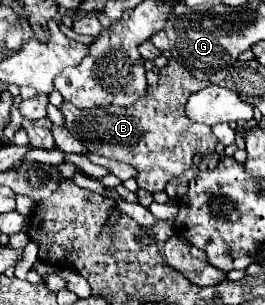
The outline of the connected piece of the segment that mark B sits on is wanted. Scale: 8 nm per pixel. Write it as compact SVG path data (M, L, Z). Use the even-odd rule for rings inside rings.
M169 58L167 66L159 68L159 82L147 88L147 94L129 108L105 106L79 110L73 104L63 102L61 112L65 116L65 126L73 136L77 136L93 154L115 158L117 162L131 164L137 174L139 188L151 194L165 190L165 184L183 174L193 166L195 154L213 154L217 138L209 126L191 122L185 114L185 102L193 92L211 86L211 82L197 80L189 74L175 58Z

